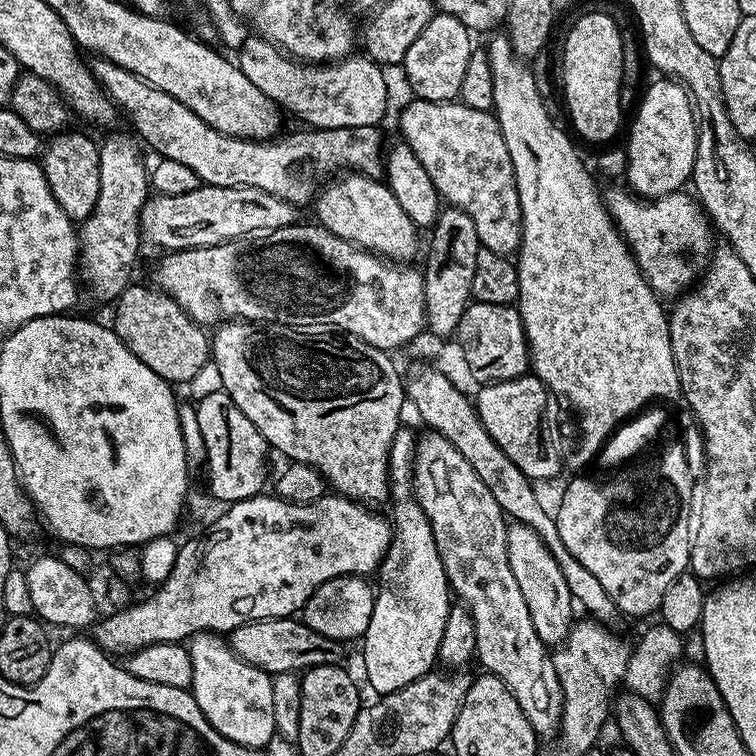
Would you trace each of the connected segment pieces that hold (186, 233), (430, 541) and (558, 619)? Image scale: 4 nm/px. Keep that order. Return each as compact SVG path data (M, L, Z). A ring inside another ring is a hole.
M201 184L198 190L190 190L190 194L159 194L149 198L140 212L140 231L143 239L148 240L160 250L180 252L183 248L205 248L215 244L224 244L227 240L255 238L279 228L289 228L297 223L297 205L280 200L274 194L266 194L266 190L253 188L235 188L234 186L210 186Z
M401 426L394 434L390 452L388 454L388 495L390 497L390 505L392 504L391 519L394 523L391 525L392 541L388 543L388 549L384 555L384 560L381 562L378 569L378 577L380 576L381 584L374 592L374 610L370 614L370 626L366 626L362 637L362 645L364 644L364 676L368 679L370 687L376 691L376 694L387 694L402 690L402 686L410 686L410 682L414 682L418 678L422 678L427 672L433 671L437 667L438 661L438 646L442 642L442 630L446 626L446 614L450 607L450 589L448 579L446 578L446 570L442 566L442 558L438 554L438 546L434 542L434 530L430 530L430 522L426 518L426 514L422 510L420 503L416 501L416 493L412 491L412 459L416 456L416 436L414 432L408 429L408 426Z
M513 523L508 529L506 550L510 571L518 582L518 590L522 590L526 610L530 610L530 622L534 622L534 634L549 646L563 644L574 623L574 598L570 594L570 586L566 586L566 578L562 578L562 570L554 554L550 554L542 538L530 526L519 523Z

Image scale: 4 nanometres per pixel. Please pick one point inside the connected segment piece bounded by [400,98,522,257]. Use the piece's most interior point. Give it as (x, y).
(463, 150)

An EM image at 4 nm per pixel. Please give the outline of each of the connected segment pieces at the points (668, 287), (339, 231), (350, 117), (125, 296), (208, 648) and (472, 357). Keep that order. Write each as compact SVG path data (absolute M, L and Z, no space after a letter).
M621 186L605 191L602 196L617 230L632 250L636 265L661 298L685 295L707 272L714 255L713 225L701 205L686 193L681 190L659 200L645 200Z
M344 174L333 179L327 187L314 200L319 227L393 262L411 261L416 252L418 227L402 210L387 183L363 174Z
M252 34L238 51L238 63L242 74L262 90L281 109L293 112L305 120L305 125L318 128L353 128L354 126L377 126L380 119L388 112L388 80L384 77L385 69L371 60L366 54L353 54L335 62L314 64L301 62L286 52L281 52L269 40Z
M132 282L114 301L114 308L116 308L116 313L113 314L112 320L110 319L112 331L127 346L130 354L134 354L139 360L146 362L146 366L150 366L150 370L154 370L154 374L158 374L163 380L168 381L169 385L187 385L188 381L194 378L194 374L198 374L198 370L202 370L202 366L206 366L210 362L209 333L190 316L187 316L182 310L182 306L178 306L178 302L174 302L174 298L167 296L159 288L155 286L147 288L144 284Z
M202 632L187 645L192 666L192 696L217 736L246 748L263 749L277 735L274 720L272 679L262 669L235 655L223 635Z
M469 303L468 309L460 315L460 320L456 323L454 336L465 350L467 365L481 386L513 380L529 371L528 335L524 332L520 313L513 305Z

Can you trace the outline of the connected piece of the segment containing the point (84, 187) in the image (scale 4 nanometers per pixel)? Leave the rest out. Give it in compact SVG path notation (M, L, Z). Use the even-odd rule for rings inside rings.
M65 130L53 135L42 152L46 182L62 210L74 222L83 222L95 208L99 194L99 154L97 141L80 132Z

